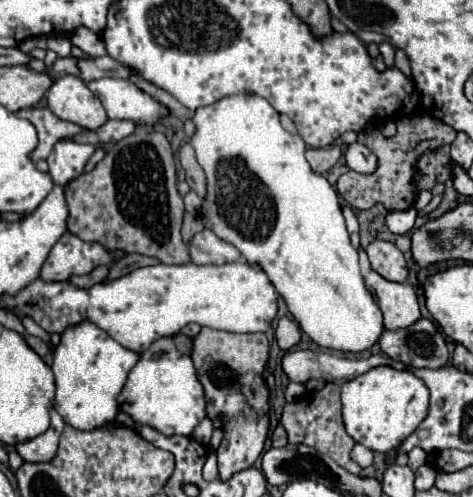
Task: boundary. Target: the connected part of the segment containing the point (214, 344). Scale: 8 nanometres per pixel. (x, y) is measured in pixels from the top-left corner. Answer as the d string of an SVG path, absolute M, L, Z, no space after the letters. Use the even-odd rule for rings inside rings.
M203 327L199 335L191 339L191 359L195 363L197 379L203 385L207 399L207 417L213 421L215 429L223 429L223 441L217 449L219 477L227 481L233 473L249 469L263 453L267 433L269 433L269 395L263 375L269 357L269 341L265 333L237 335L227 331L217 331ZM243 395L245 407L241 415L227 413L227 397Z

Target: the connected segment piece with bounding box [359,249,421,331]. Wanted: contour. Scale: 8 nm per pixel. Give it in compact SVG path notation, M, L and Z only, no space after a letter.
M359 249L359 257L361 257L361 275L365 279L365 285L375 295L377 305L383 311L385 329L395 331L419 321L421 311L419 311L415 289L409 283L393 283L383 279L379 273L375 273L369 267L363 249Z

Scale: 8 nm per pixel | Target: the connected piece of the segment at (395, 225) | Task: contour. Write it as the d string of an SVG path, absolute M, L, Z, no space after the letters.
M413 207L405 209L405 211L391 211L387 215L387 227L395 235L405 235L407 231L413 229L415 219L417 219L417 211Z

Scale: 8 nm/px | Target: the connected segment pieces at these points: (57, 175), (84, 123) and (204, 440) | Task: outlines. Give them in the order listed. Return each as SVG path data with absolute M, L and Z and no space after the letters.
M59 141L51 155L47 157L49 163L49 175L57 185L67 185L71 179L79 177L93 155L95 147L89 143L77 143L77 141Z
M73 75L55 79L51 89L47 91L47 103L59 119L71 121L85 131L99 129L99 125L109 119L101 101L87 89L81 79Z
M203 419L191 433L191 439L199 441L201 445L209 445L209 439L211 439L211 433L213 433L213 425L209 419Z

